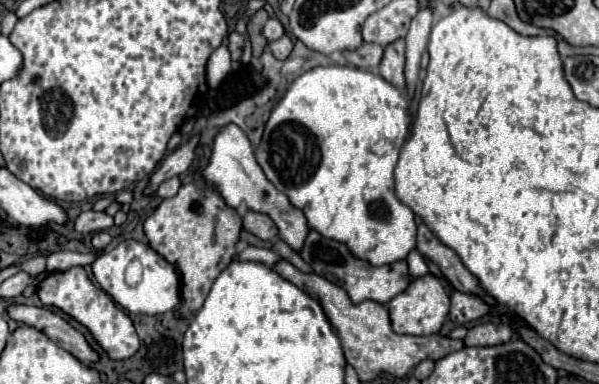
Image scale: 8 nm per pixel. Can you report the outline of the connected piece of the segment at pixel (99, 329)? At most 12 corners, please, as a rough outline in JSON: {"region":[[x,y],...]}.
{"region":[[83,267],[39,281],[43,305],[87,327],[109,359],[139,351],[129,315]]}

